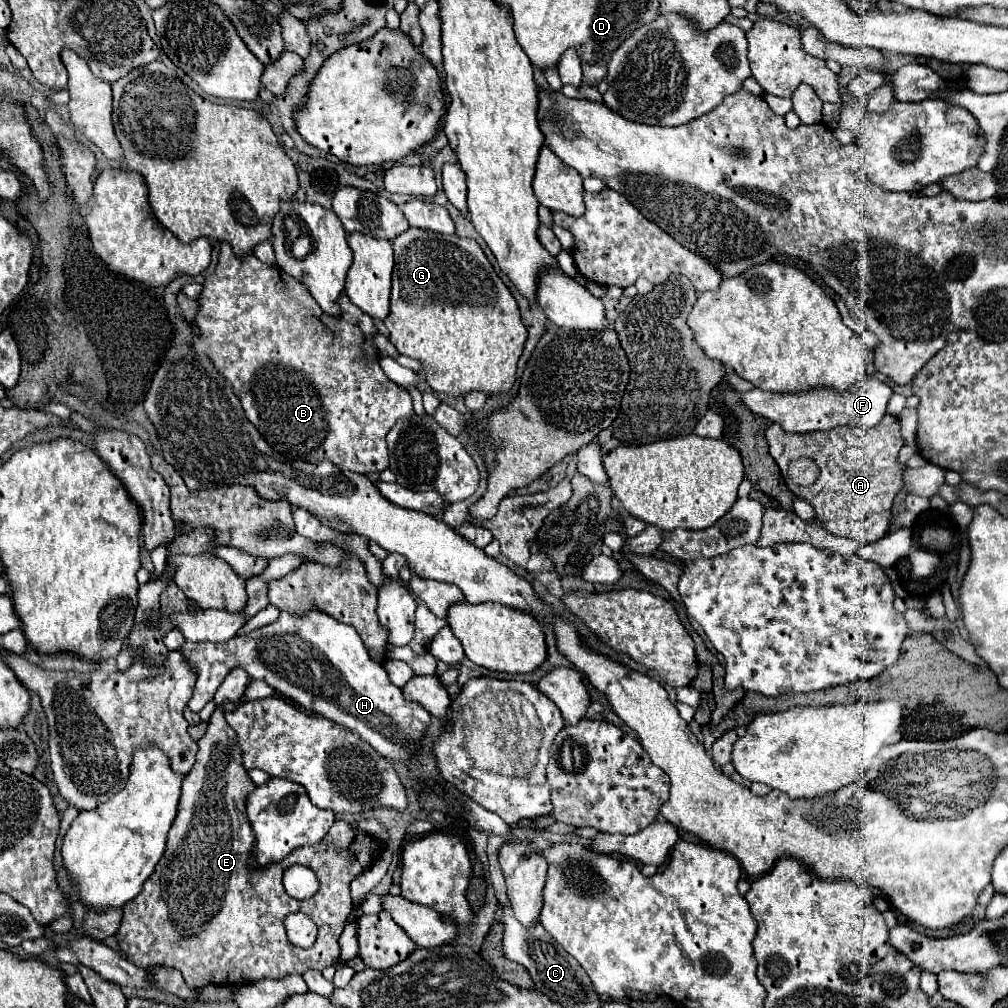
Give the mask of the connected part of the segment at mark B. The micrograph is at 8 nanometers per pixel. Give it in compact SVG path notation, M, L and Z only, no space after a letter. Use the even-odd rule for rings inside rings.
M222 242L220 256L218 256L218 266L216 266L214 274L204 280L204 288L202 288L200 296L196 298L196 304L198 304L198 312L196 312L196 318L190 322L190 326L198 328L200 334L192 336L194 350L198 354L204 354L206 358L210 358L210 362L214 364L214 368L226 378L226 382L232 386L234 394L240 398L242 408L246 412L246 418L256 426L256 430L262 434L262 438L272 446L272 450L278 456L282 456L284 460L304 460L308 464L320 464L320 462L328 460L338 470L352 470L352 472L360 472L360 474L382 472L382 470L388 468L386 434L392 430L392 426L400 418L408 418L412 414L412 396L402 386L390 382L386 378L386 374L382 372L382 368L380 368L380 354L378 354L378 348L374 344L378 328L374 326L374 322L372 322L370 316L366 316L362 310L358 310L358 306L354 306L348 300L348 296L346 296L344 290L342 290L342 294L340 294L340 298L336 302L340 306L340 310L342 310L340 316L330 316L330 314L326 314L318 306L318 302L310 296L310 290L298 278L286 274L278 266L264 264L254 254L236 256L236 252L230 248L230 244Z

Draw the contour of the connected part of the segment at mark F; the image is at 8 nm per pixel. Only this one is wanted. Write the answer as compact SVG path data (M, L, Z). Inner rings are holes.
M868 378L864 382L852 384L844 392L832 390L832 388L828 390L824 386L818 386L806 392L796 392L796 394L762 392L754 388L752 392L746 392L740 398L754 414L764 416L772 422L778 422L786 432L820 432L820 430L832 430L836 426L858 426L858 428L876 426L886 414L890 396L892 396L892 388L886 382Z

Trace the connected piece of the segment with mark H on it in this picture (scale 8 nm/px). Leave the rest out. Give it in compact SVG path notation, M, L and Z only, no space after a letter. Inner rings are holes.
M312 608L310 612L306 612L306 614L302 614L302 616L298 616L298 614L290 614L290 612L280 612L280 616L278 616L278 620L276 620L276 622L272 622L272 624L268 624L268 626L262 626L262 628L258 628L258 630L254 630L254 632L246 634L246 636L234 636L234 638L230 638L228 642L222 642L222 644L212 644L212 642L188 642L188 640L186 640L186 644L184 644L180 650L186 654L188 662L198 670L198 680L196 680L196 686L194 686L194 696L192 696L192 698L190 698L190 702L188 702L188 708L190 708L192 712L200 712L200 710L202 710L202 708L204 708L204 706L214 698L214 694L216 694L218 686L224 682L224 678L228 676L228 672L230 672L232 668L236 668L236 666L240 666L240 668L244 668L244 670L248 672L248 676L250 676L252 680L264 680L268 686L276 688L280 696L290 698L290 700L292 700L292 702L296 702L298 706L306 708L308 712L312 712L312 714L320 714L320 716L324 716L324 718L328 718L328 720L332 720L332 722L336 722L336 724L344 726L346 730L350 730L350 732L358 734L364 742L368 742L368 744L370 744L378 754L382 754L384 758L408 760L408 758L410 758L410 754L414 754L414 752L416 752L416 744L420 742L420 738L424 736L424 732L426 732L426 728L428 728L428 724L430 724L430 712L428 712L428 710L424 710L418 702L408 702L408 700L404 700L404 698L402 698L402 690L390 682L390 678L388 678L388 674L386 674L384 666L382 666L378 660L374 660L374 658L366 652L366 646L362 644L362 640L360 640L360 636L358 636L358 632L356 632L352 626L346 626L346 624L338 622L336 618L330 618L326 612L322 612L322 610L318 610L318 608Z

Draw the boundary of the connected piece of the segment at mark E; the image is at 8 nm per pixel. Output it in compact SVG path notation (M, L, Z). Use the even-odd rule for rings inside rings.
M218 706L208 720L206 734L198 740L198 756L192 770L186 774L182 782L182 796L178 806L178 816L168 834L168 844L164 856L154 868L152 876L142 884L140 894L122 906L122 924L116 934L120 948L126 952L130 962L140 968L148 968L150 964L166 964L174 970L180 970L184 982L190 988L200 988L210 984L250 984L262 978L280 980L290 974L304 974L306 970L324 970L332 966L340 956L338 938L346 926L346 920L352 912L350 898L350 882L370 870L384 850L382 842L358 830L354 822L336 820L330 832L322 838L322 842L314 846L302 846L292 850L284 860L272 862L264 868L250 866L250 852L256 846L254 830L250 826L246 814L246 798L254 792L256 784L248 776L248 770L242 760L242 750L236 742L236 734L232 726L224 718L224 708ZM302 864L316 872L320 880L320 890L314 898L300 902L286 894L282 884L282 874L286 868ZM292 912L304 912L318 924L316 944L308 950L294 946L286 936L284 918Z

